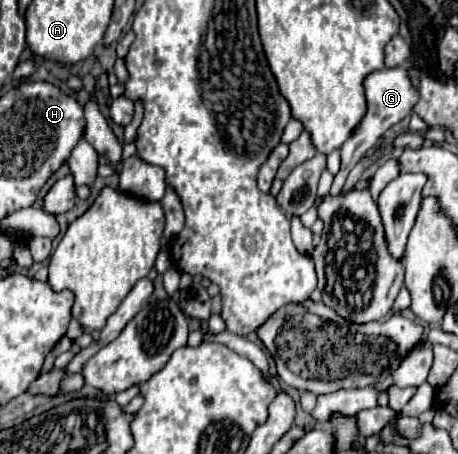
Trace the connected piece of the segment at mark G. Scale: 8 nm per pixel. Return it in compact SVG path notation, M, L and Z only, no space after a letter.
M398 66L398 68L384 68L384 70L376 70L372 74L368 74L368 78L364 80L364 90L366 90L366 102L368 102L368 110L366 110L366 116L362 118L360 126L352 132L352 136L346 140L346 144L342 146L340 150L340 156L342 156L342 164L340 164L340 170L338 174L334 176L334 184L332 184L332 192L336 194L344 182L346 182L346 176L348 172L356 166L356 162L370 150L376 146L378 138L382 138L382 134L398 124L402 118L406 118L408 114L412 114L412 108L416 106L416 102L420 100L420 94L416 90L416 86L412 84L408 72Z

